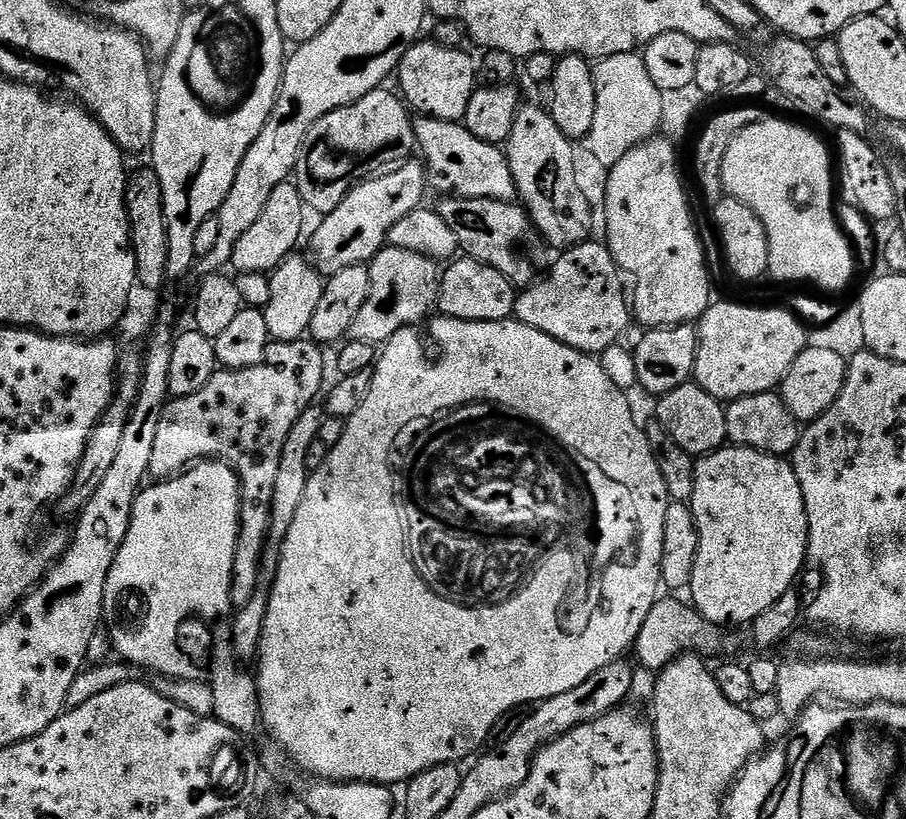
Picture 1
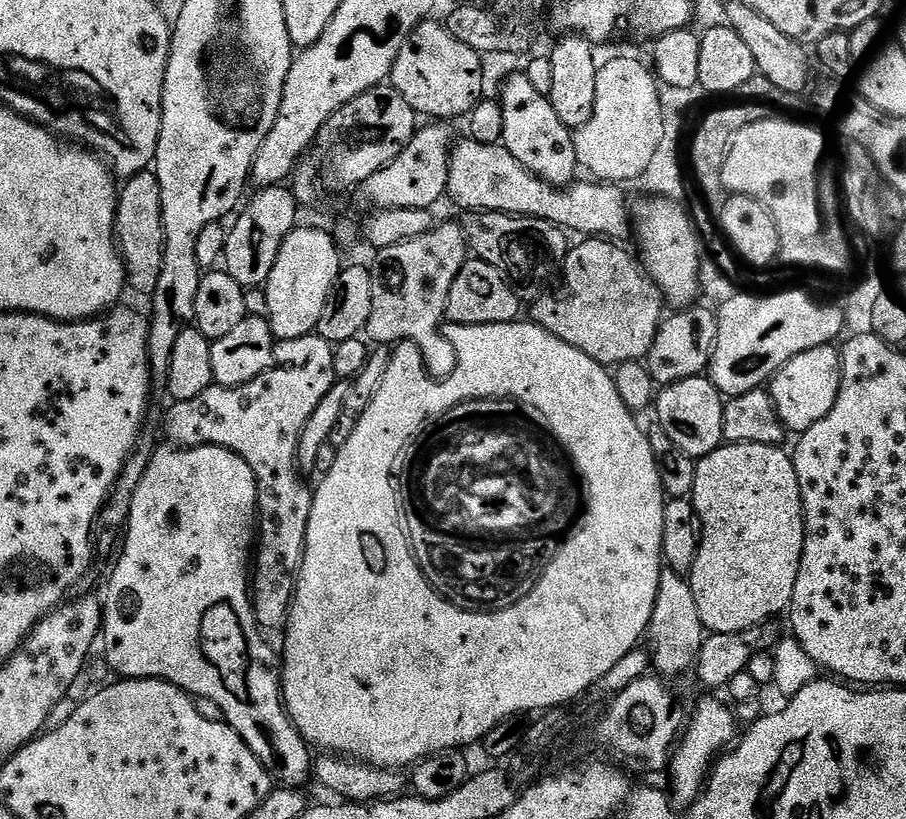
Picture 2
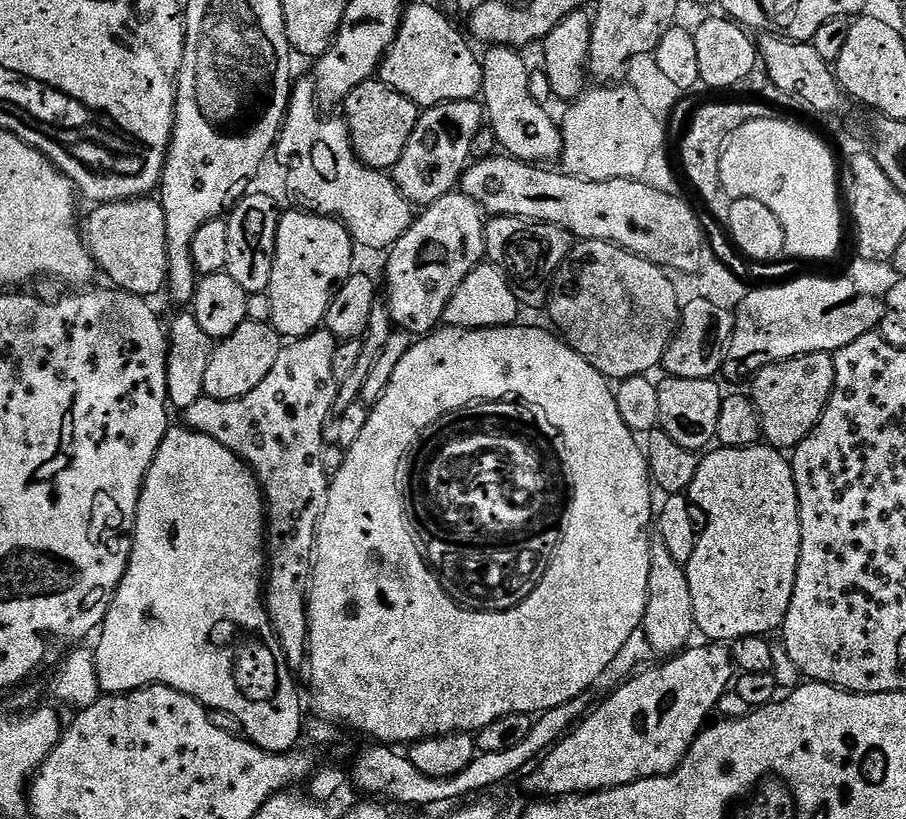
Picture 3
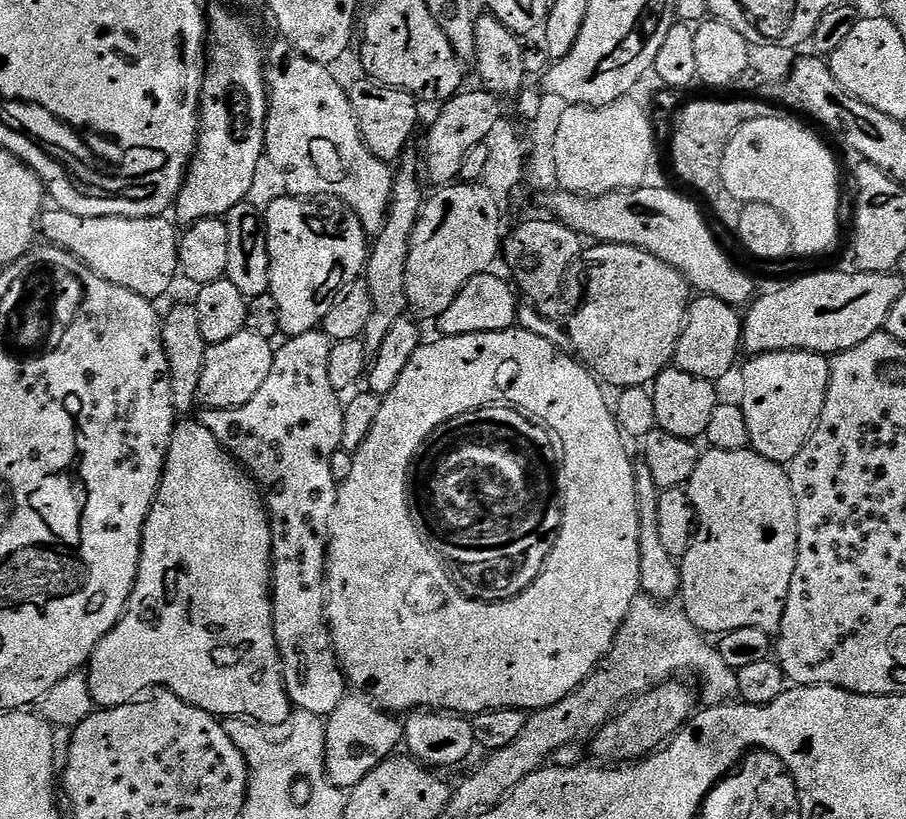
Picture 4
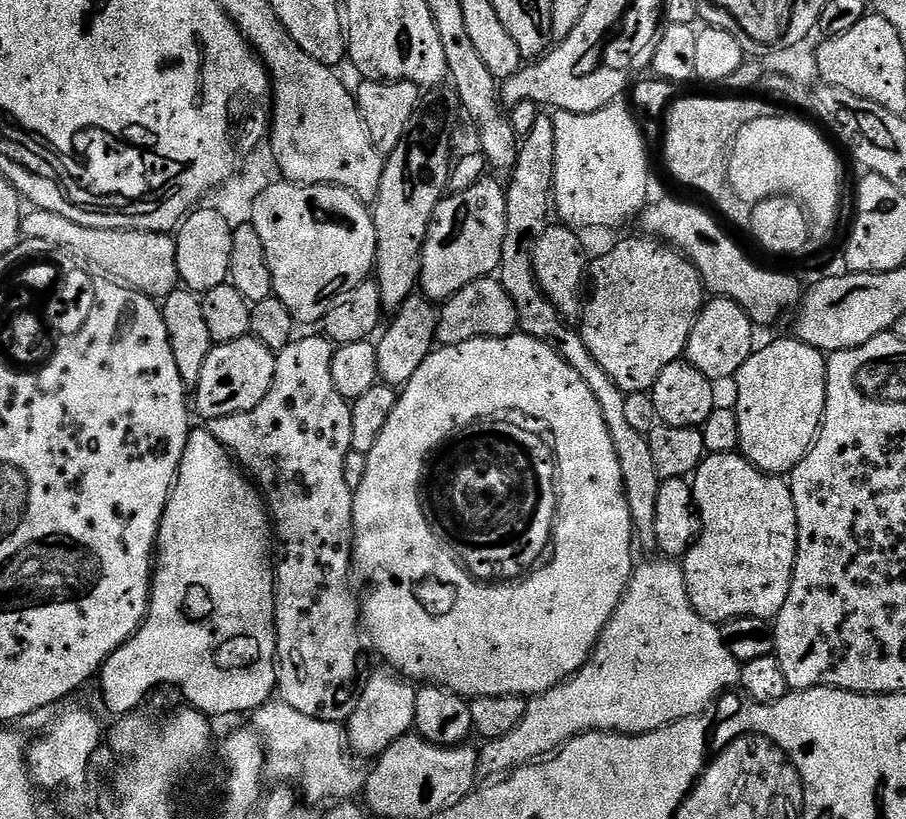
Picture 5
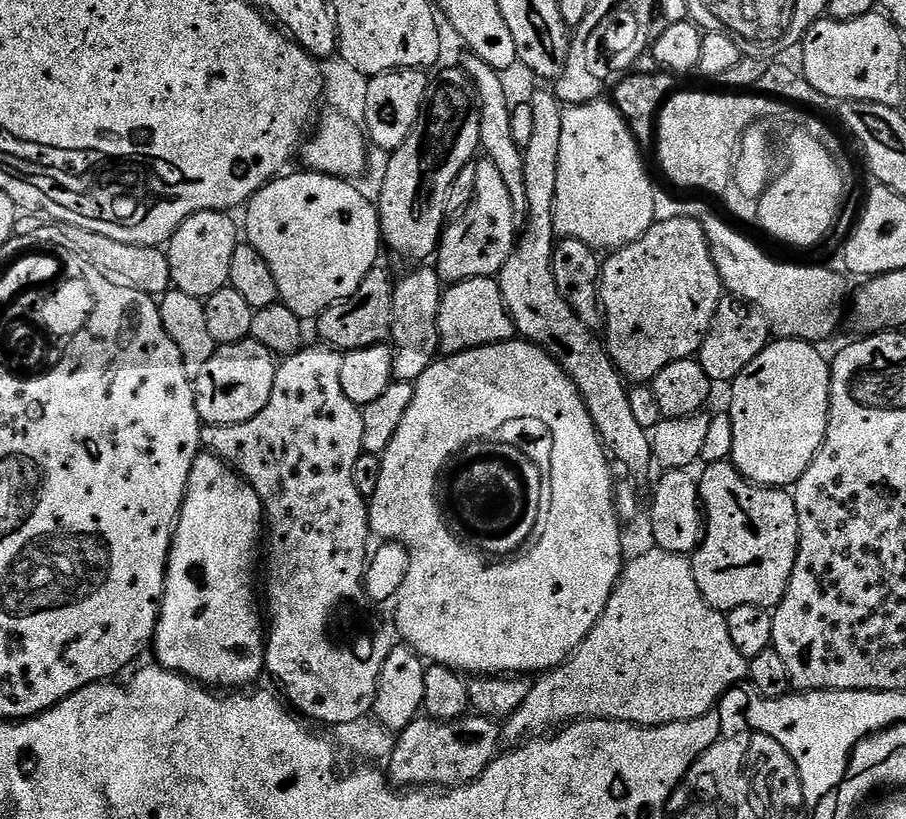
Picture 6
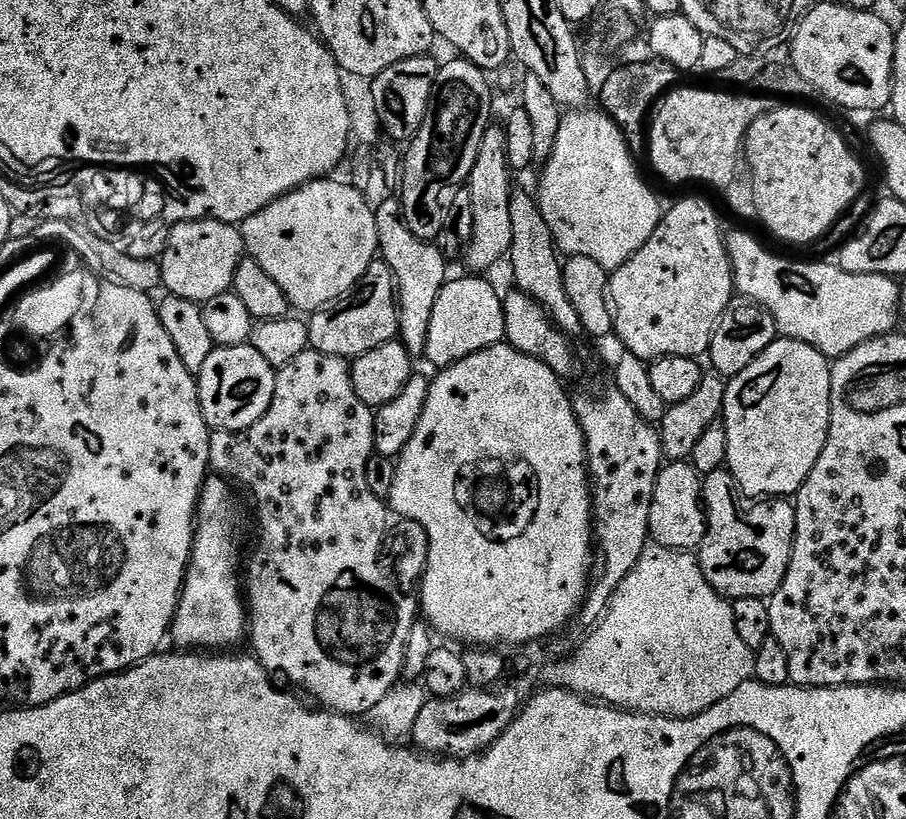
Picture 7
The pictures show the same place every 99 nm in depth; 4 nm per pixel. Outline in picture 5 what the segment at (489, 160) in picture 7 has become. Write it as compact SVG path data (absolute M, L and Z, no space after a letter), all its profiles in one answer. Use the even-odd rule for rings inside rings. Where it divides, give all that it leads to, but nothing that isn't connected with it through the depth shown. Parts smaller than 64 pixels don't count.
M485 178L470 190L445 195L434 210L424 243L419 291L433 302L449 300L458 290L476 280L491 277L499 269L506 238L505 185Z

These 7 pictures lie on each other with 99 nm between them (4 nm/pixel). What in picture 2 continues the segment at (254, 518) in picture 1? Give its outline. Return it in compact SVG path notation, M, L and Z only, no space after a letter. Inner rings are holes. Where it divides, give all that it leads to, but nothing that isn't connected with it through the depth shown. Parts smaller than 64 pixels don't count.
M318 334L311 336L303 336L302 338L294 338L293 340L281 340L276 346L276 355L269 371L263 372L258 378L254 378L250 382L246 382L237 388L227 388L221 384L213 383L212 387L202 390L202 394L198 394L198 398L190 398L189 400L177 400L171 406L168 412L168 436L173 445L183 446L185 448L203 448L205 444L212 444L215 448L225 448L234 454L238 454L238 458L242 458L242 462L246 462L246 466L250 466L250 470L254 470L254 478L256 479L256 511L258 513L258 535L254 540L254 567L250 572L250 595L252 598L252 609L256 615L256 622L261 629L268 628L283 629L288 622L288 612L292 609L294 599L294 576L293 573L300 567L301 561L304 560L304 542L306 540L306 526L310 522L310 510L312 509L313 489L308 488L305 477L300 471L299 464L296 463L296 455L298 454L298 442L302 434L302 426L306 426L306 418L310 418L310 414L314 414L314 409L318 407L318 402L322 402L322 398L326 394L326 390L330 390L330 386L337 381L334 374L334 354L332 353L333 345L327 344L325 340Z

